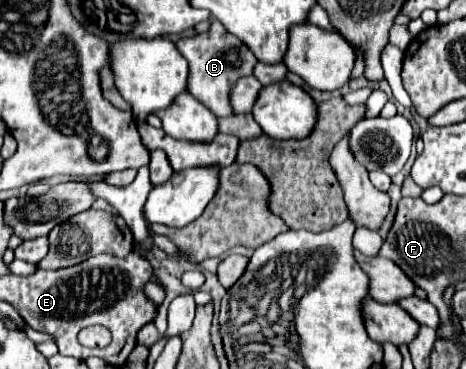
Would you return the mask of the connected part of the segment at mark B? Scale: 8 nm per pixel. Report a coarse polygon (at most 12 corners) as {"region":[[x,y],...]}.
{"region":[[220,21],[176,43],[188,93],[216,117],[258,59]]}

